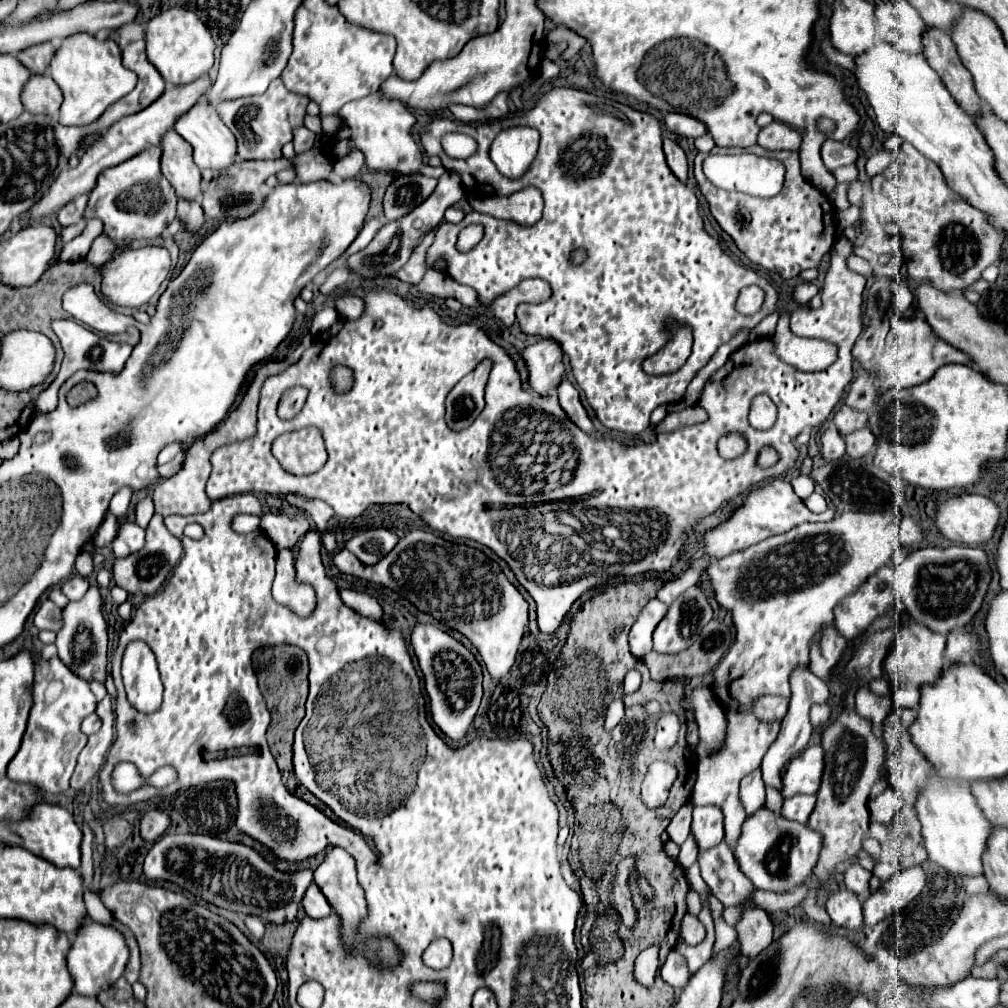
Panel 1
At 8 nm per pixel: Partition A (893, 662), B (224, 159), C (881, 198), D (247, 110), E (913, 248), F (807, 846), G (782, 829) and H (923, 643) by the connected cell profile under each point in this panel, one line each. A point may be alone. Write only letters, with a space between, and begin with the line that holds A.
A H
B
C E
D
F G

